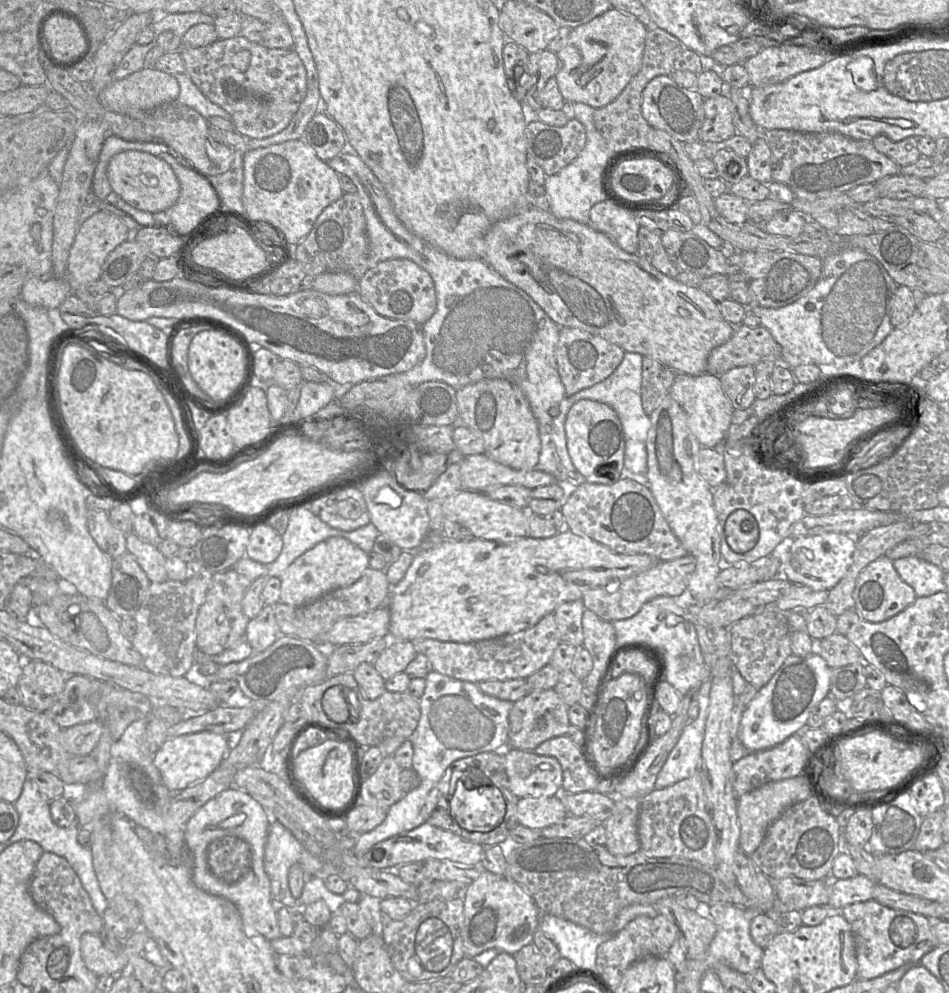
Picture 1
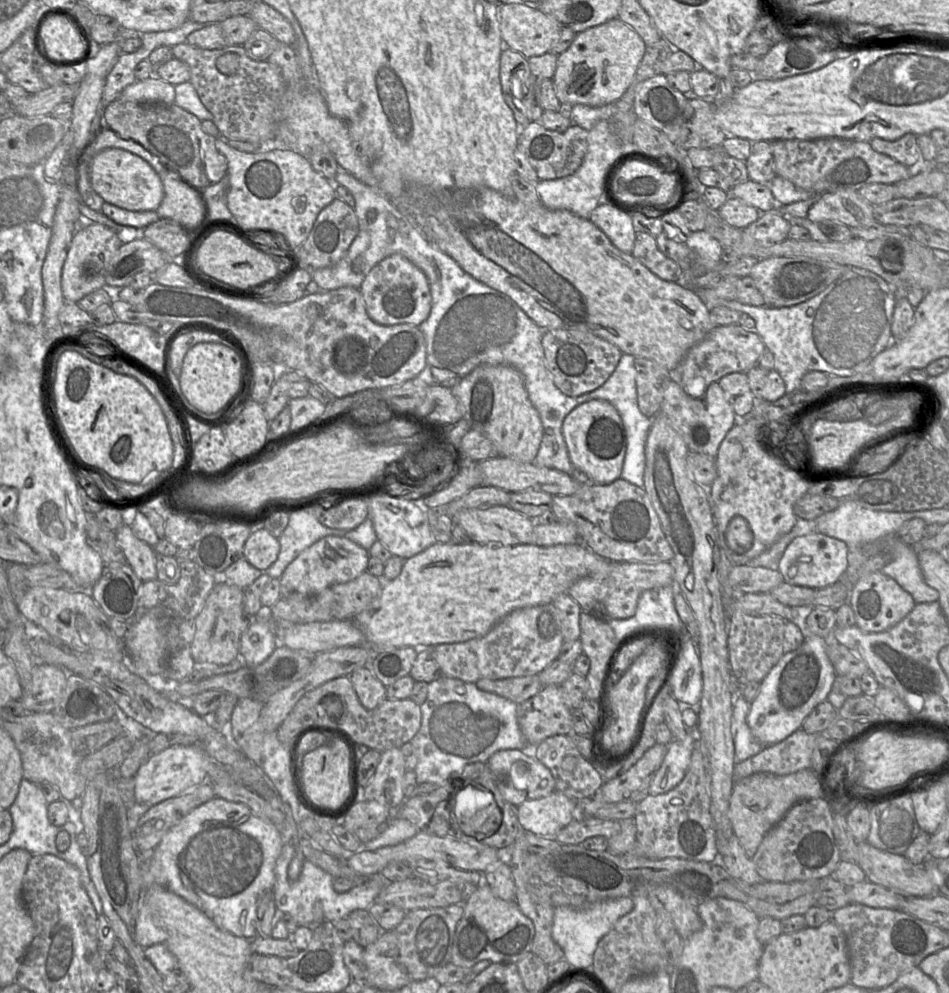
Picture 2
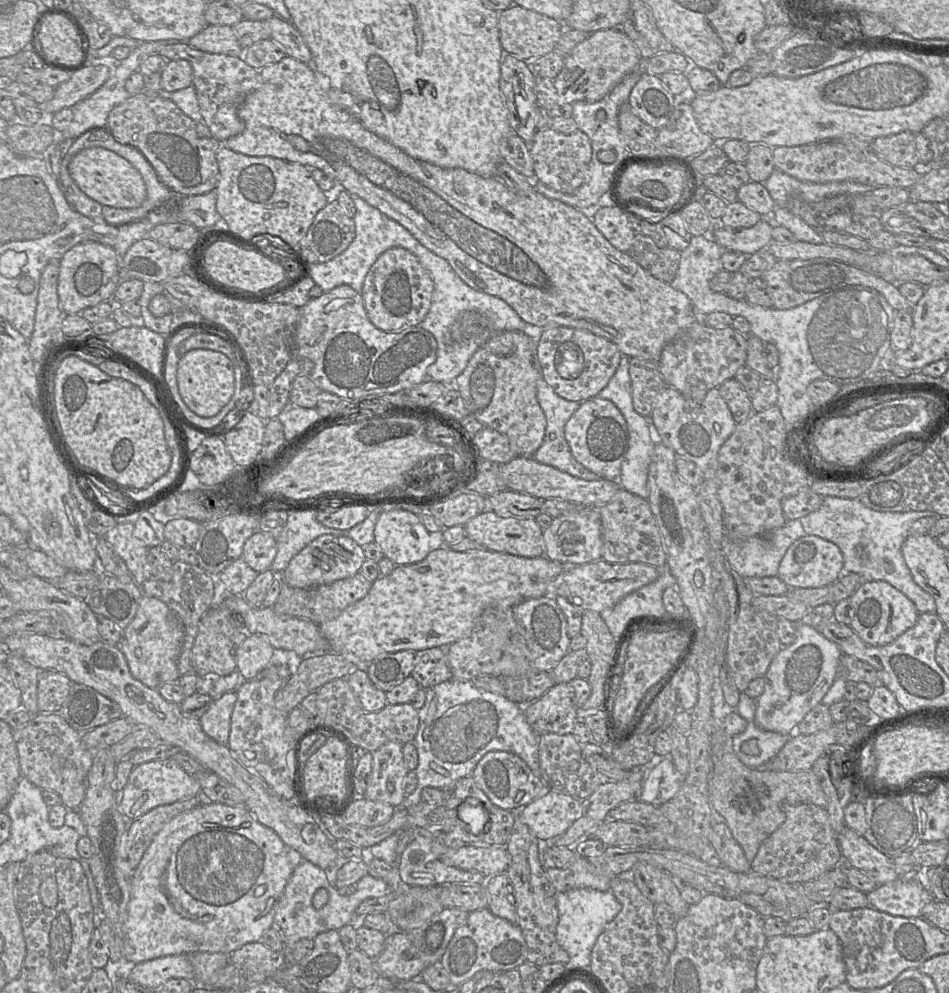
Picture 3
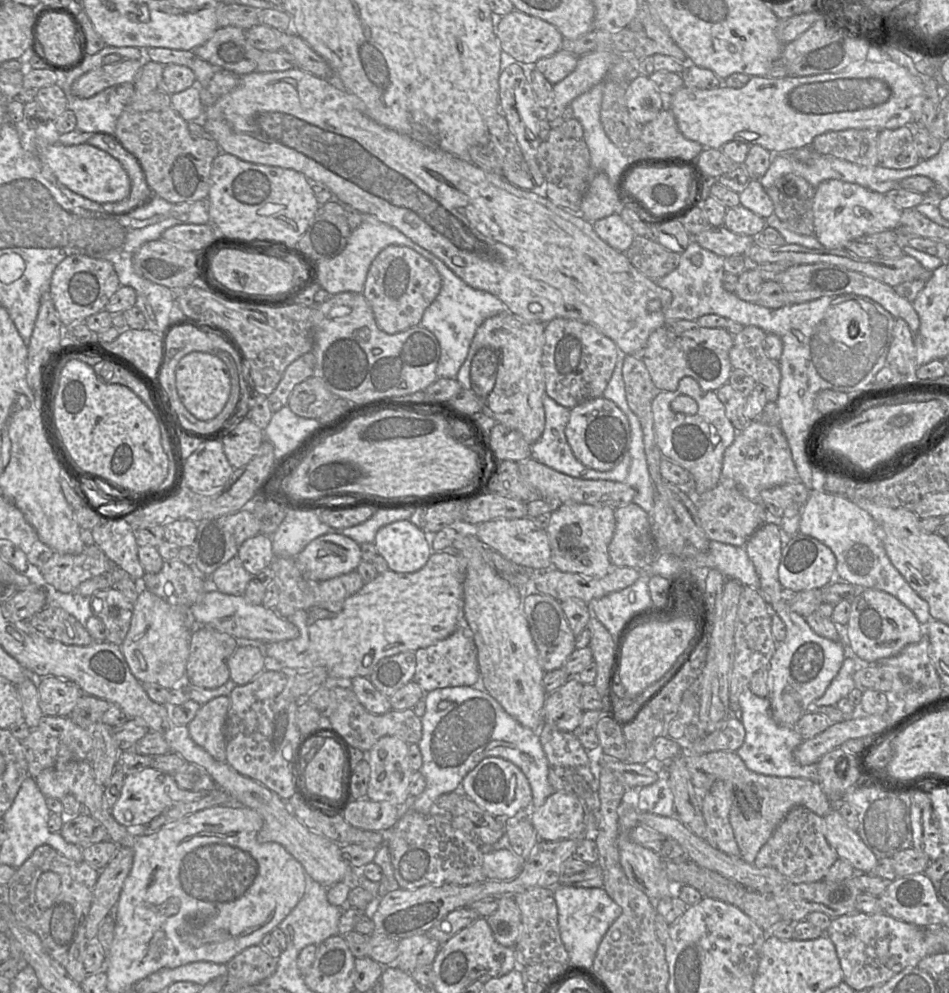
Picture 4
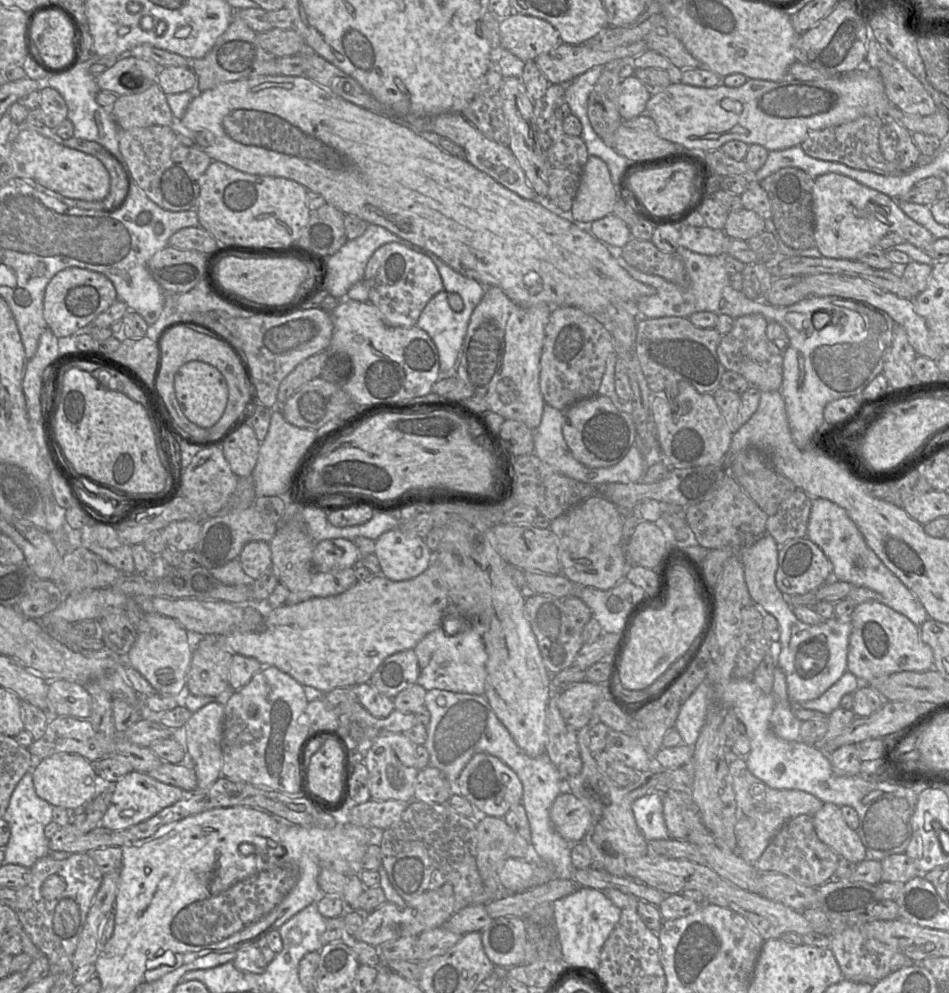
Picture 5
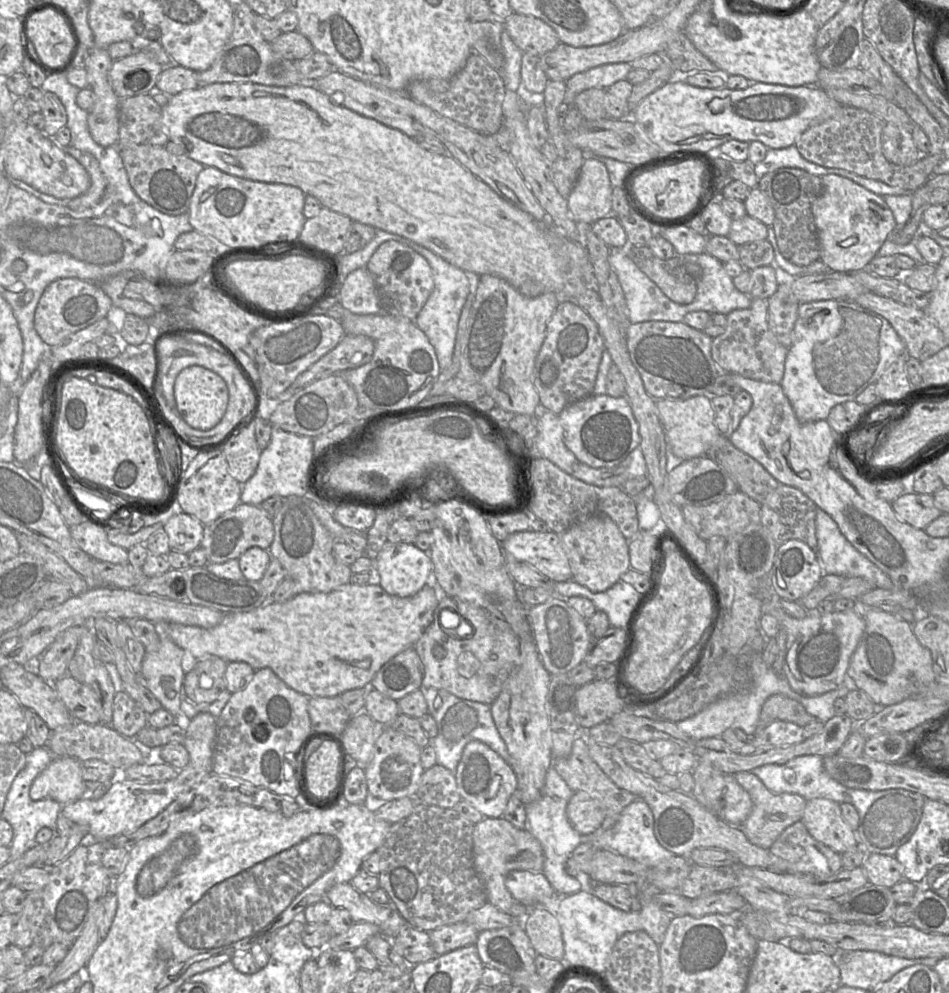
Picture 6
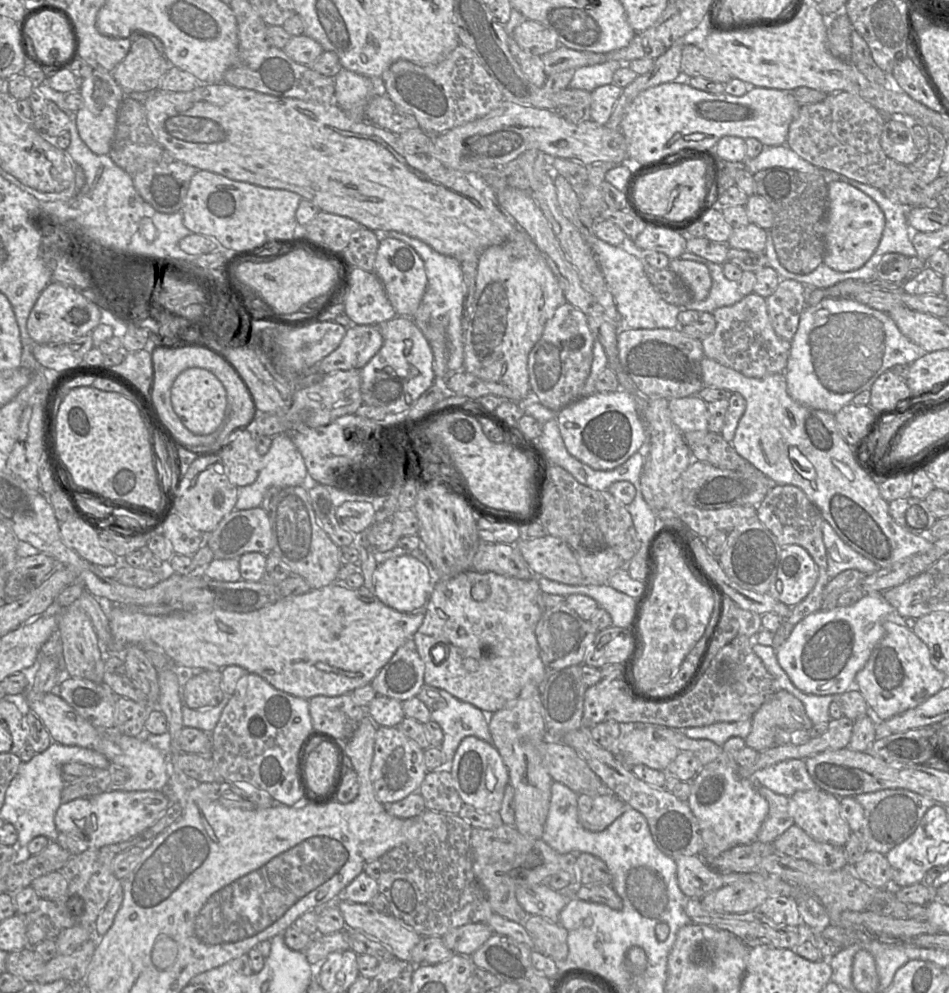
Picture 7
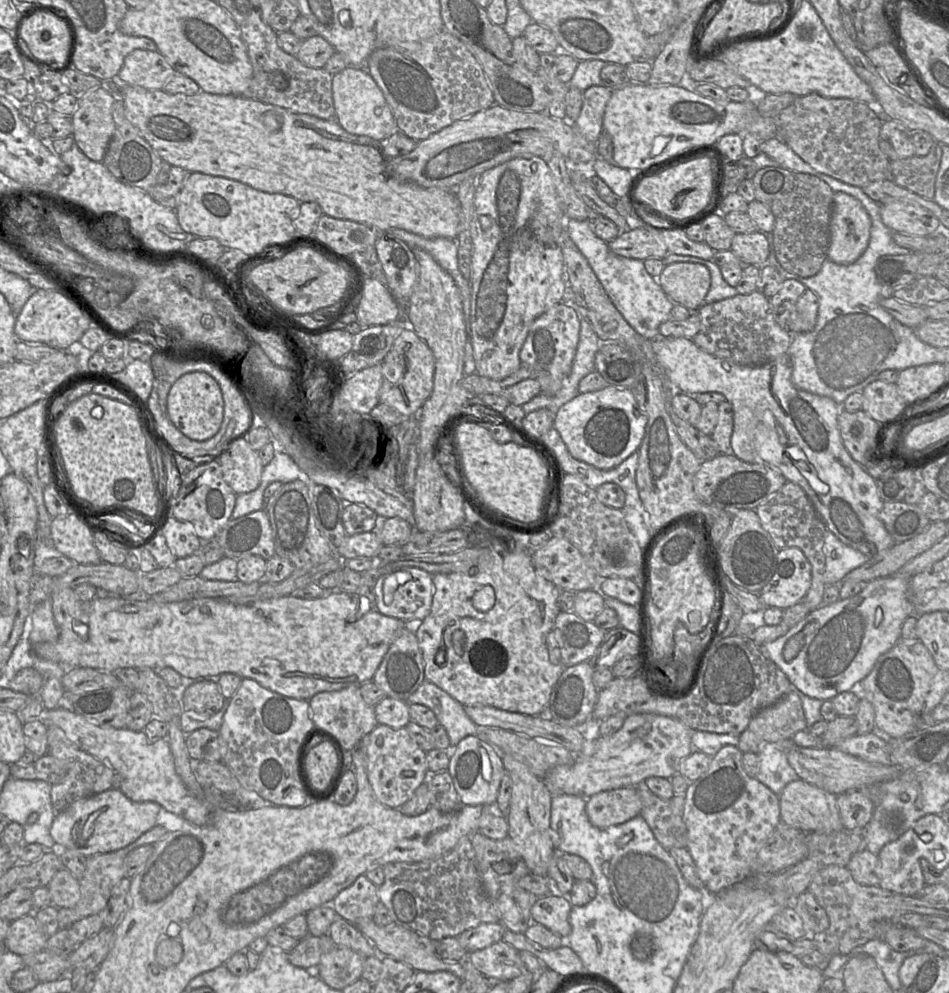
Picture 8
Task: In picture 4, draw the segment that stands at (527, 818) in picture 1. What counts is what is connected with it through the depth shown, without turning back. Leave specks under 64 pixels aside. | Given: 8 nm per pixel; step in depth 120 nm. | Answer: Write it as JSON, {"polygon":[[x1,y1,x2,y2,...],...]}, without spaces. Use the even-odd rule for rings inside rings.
{"polygon":[[554,790,544,804,530,809,531,823,539,840,583,838,585,806,576,795]]}

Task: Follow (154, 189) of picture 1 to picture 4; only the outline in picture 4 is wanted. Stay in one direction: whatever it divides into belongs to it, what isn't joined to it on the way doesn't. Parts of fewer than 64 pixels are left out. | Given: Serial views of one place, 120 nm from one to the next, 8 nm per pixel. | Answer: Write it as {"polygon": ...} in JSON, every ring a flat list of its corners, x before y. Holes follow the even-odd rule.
{"polygon":[[20,133,20,140,24,149,36,154,50,168,56,184,64,185,72,192,99,204,120,202,130,195,131,181,127,172,107,152,86,143,72,146,50,144,33,133]]}

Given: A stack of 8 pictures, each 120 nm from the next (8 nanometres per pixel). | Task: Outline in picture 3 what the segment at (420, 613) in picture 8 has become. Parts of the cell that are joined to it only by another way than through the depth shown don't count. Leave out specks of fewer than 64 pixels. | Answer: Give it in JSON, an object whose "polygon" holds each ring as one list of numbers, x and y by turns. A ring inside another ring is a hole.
{"polygon":[[399,508,380,514,374,542,395,565,420,562,430,552,430,535,418,515]]}

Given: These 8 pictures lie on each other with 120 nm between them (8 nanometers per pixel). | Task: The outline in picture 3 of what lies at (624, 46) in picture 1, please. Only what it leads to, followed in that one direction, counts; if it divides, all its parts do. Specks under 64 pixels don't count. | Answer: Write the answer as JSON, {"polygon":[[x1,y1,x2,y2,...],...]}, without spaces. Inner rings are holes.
{"polygon":[[620,28,590,33,568,55,558,76,553,80,558,106,576,101,595,102,603,99,624,77,636,70,641,59,633,42]]}

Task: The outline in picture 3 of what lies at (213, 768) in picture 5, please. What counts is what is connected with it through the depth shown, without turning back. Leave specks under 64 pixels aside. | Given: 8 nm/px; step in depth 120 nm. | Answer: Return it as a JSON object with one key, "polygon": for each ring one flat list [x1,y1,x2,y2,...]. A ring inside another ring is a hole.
{"polygon":[[235,691,227,692,214,699,207,711,198,719,203,731,220,744,228,743,230,717,235,701]]}

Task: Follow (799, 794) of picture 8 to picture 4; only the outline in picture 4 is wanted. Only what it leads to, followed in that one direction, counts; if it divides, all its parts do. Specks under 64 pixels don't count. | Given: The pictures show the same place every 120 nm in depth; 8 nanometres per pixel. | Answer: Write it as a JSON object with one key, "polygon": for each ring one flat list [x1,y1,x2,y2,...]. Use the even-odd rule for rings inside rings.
{"polygon":[[837,808,824,816,825,837,840,859,847,860,856,873,869,874,878,863,875,854,865,845,857,831,847,825]]}

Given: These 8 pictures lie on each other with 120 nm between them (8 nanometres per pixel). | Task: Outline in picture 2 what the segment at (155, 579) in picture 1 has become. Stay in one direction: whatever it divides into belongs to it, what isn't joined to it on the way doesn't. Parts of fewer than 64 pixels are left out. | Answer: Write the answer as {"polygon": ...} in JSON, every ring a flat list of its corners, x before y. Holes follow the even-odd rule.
{"polygon":[[123,524,115,533,117,545,135,575,142,582,156,579,156,552,153,547,138,539,129,525]]}

